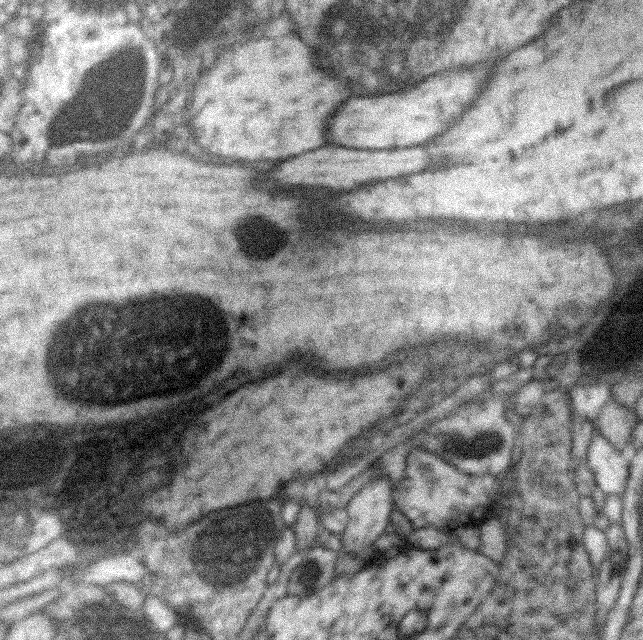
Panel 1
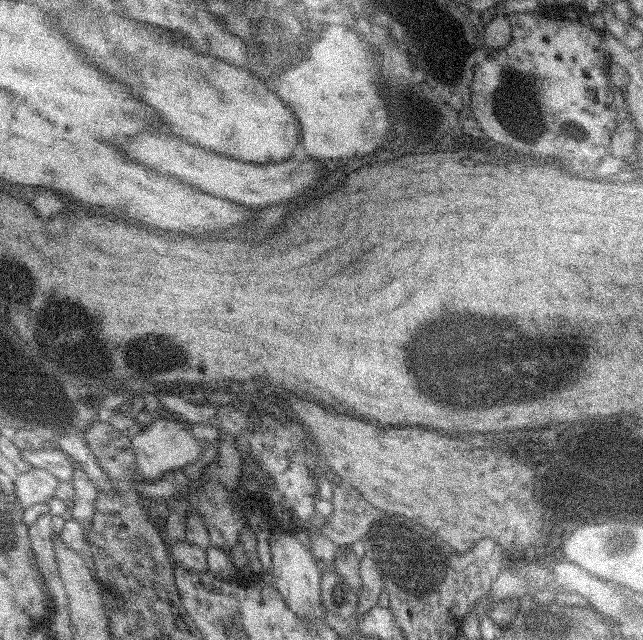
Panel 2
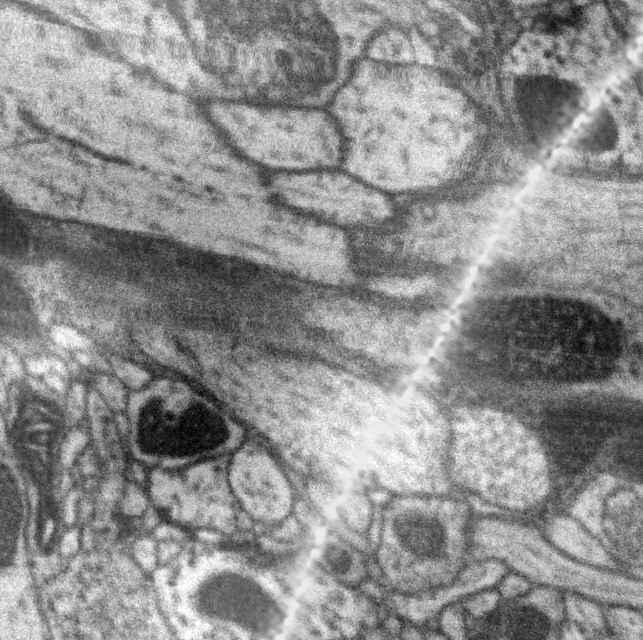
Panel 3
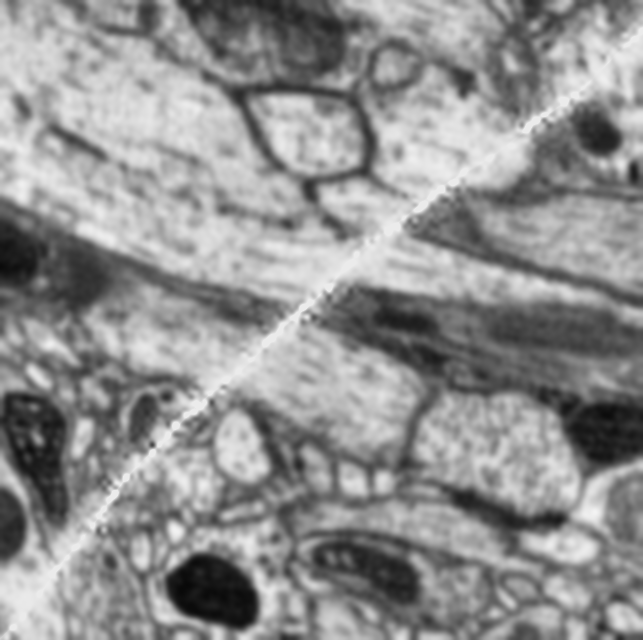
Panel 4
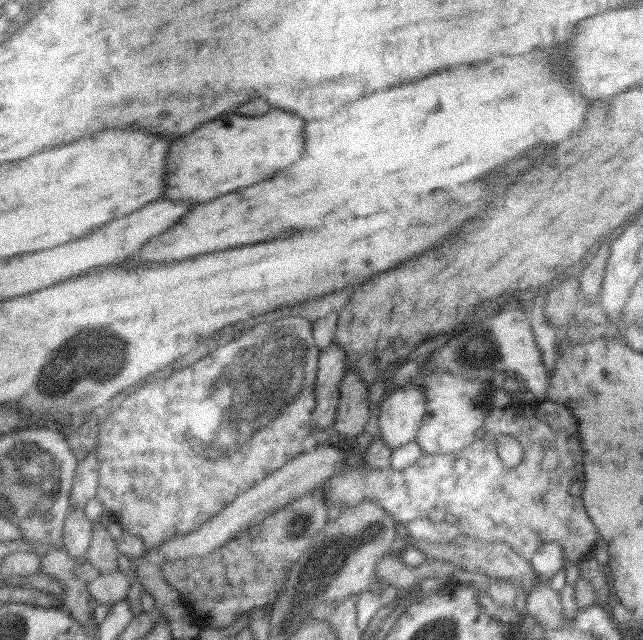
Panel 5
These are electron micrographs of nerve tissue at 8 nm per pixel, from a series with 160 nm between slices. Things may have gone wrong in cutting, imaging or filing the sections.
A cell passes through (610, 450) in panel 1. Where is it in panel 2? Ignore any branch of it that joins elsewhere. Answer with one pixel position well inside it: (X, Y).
(36, 487)

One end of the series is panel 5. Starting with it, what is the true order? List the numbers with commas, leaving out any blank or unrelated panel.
5, 4, 3, 1, 2

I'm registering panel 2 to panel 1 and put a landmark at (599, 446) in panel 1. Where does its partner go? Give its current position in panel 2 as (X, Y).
(57, 461)

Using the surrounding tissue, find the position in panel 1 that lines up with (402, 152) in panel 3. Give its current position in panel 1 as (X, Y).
(231, 130)

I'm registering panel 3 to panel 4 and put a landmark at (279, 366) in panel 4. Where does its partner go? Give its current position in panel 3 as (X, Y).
(274, 385)

